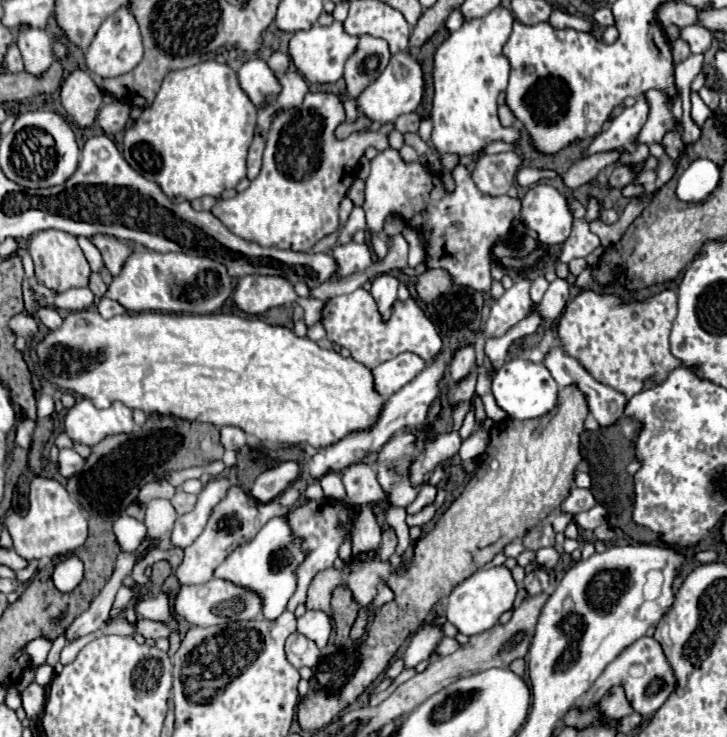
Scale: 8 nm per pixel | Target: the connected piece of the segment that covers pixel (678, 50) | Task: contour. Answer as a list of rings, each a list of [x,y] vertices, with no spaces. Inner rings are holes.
[[[676,40],[676,42],[672,42],[672,56],[674,56],[674,64],[682,62],[684,58],[688,58],[688,56],[690,56],[690,48],[688,48],[688,44],[686,44],[684,40]]]

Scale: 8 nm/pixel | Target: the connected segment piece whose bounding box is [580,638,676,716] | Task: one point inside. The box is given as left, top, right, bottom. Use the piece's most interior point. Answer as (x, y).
(642, 668)

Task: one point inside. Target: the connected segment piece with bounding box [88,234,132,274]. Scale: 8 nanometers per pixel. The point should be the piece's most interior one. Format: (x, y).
(114, 251)

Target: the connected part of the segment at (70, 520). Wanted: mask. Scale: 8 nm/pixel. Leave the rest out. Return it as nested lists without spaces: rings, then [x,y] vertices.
[[[36,476],[30,484],[30,510],[26,516],[6,516],[4,524],[14,540],[14,550],[26,558],[26,560],[34,560],[34,558],[54,558],[54,556],[62,556],[68,552],[74,552],[78,546],[84,544],[86,534],[88,534],[88,524],[86,518],[78,506],[78,502],[74,502],[66,488],[50,478],[42,478]]]

